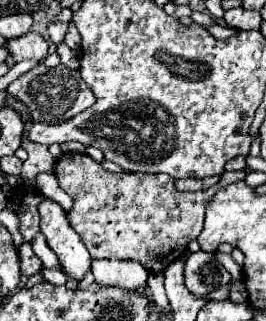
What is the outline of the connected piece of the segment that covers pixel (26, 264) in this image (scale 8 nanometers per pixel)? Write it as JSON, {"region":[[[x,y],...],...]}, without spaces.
{"region":[[[24,241],[24,243],[18,247],[18,255],[20,255],[20,271],[22,271],[26,277],[30,277],[30,275],[34,275],[34,273],[38,273],[38,271],[42,269],[42,261],[34,255],[30,243]]]}

